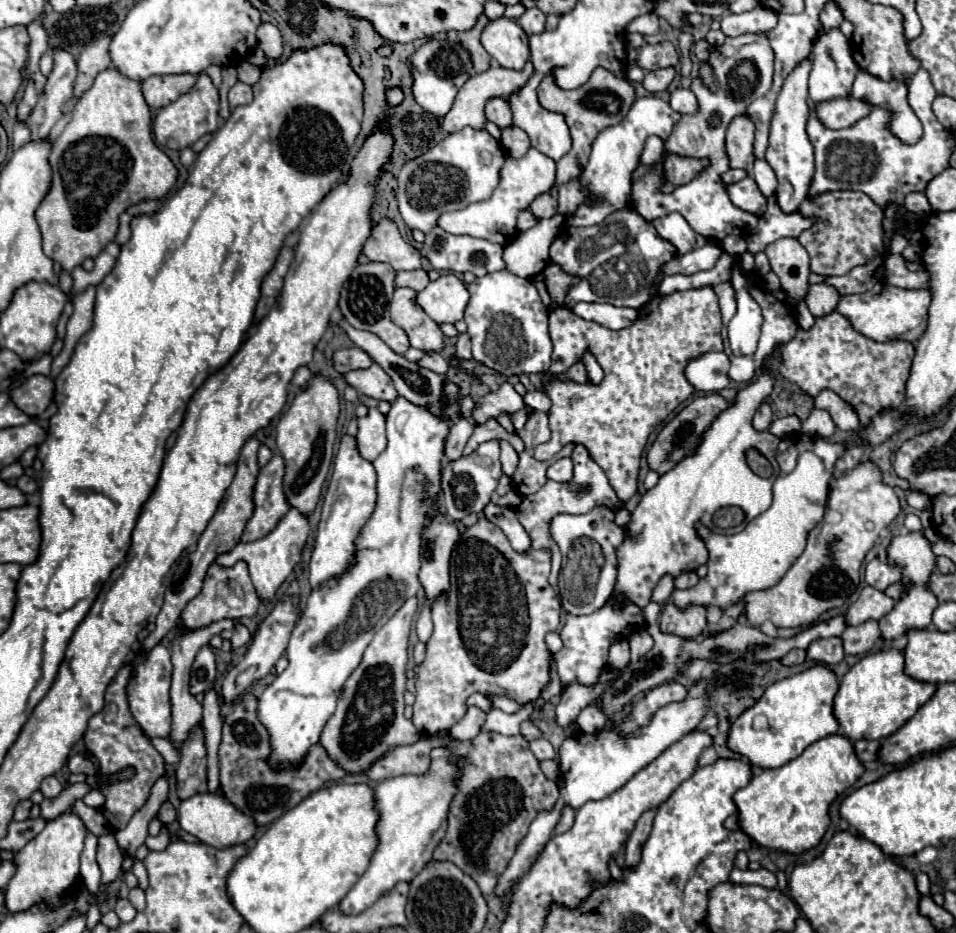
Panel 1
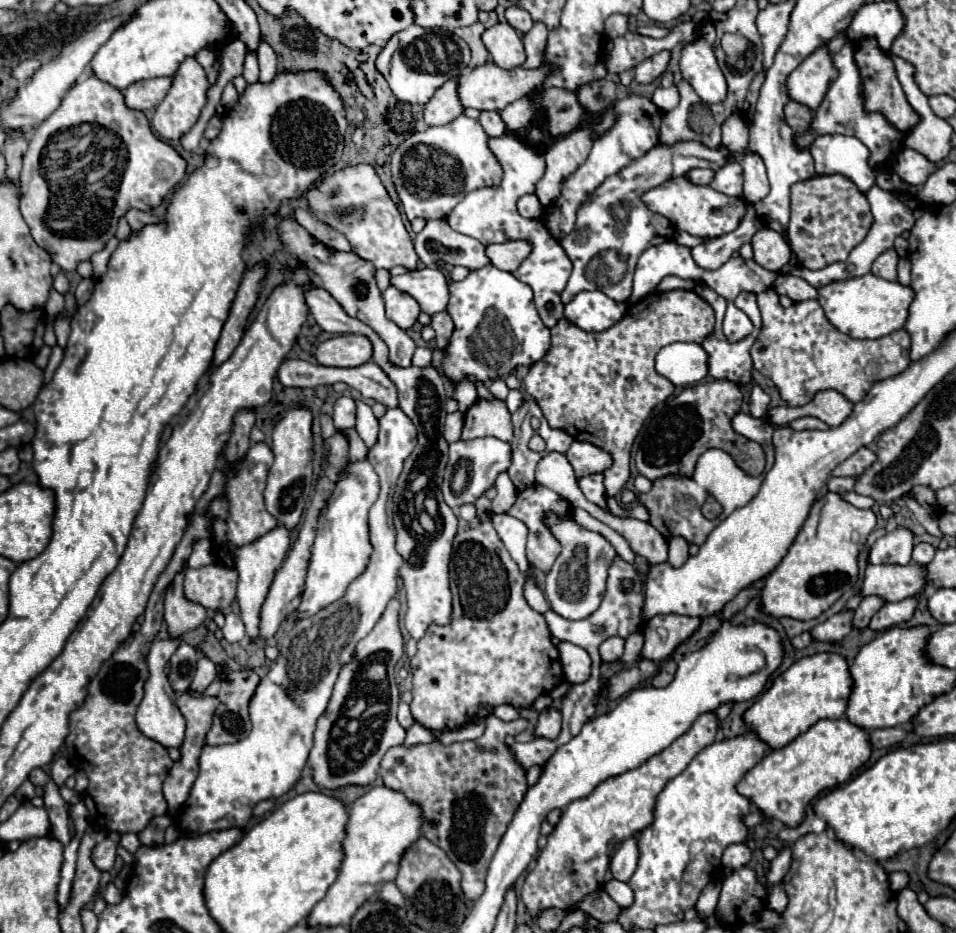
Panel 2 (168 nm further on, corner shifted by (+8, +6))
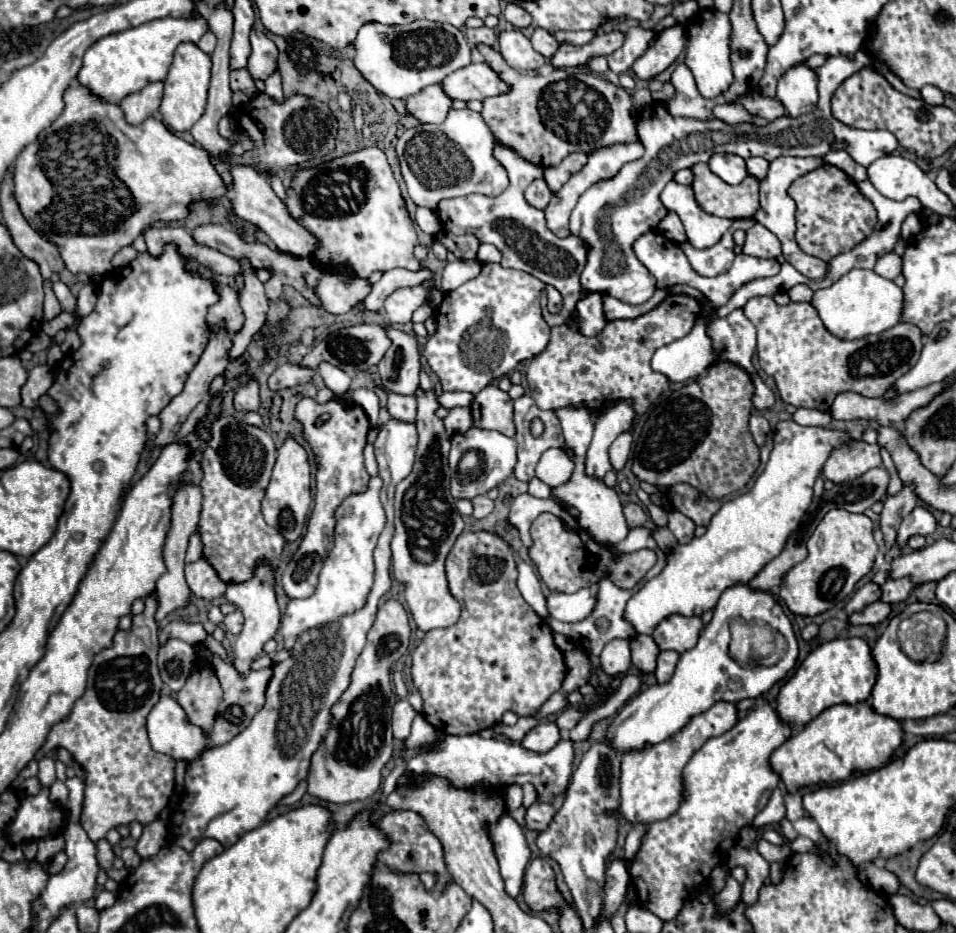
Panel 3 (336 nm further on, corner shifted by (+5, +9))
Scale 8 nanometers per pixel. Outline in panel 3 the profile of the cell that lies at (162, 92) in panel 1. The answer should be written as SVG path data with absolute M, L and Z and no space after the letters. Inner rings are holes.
M151 82L143 90L129 94L121 100L121 108L129 124L141 124L145 118L153 116L159 110L163 98L163 82Z

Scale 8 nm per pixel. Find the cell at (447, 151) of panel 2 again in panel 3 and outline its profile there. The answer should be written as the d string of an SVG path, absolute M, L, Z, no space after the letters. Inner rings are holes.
M465 108L465 110L451 110L441 124L421 124L415 128L405 130L405 134L397 140L397 156L401 162L401 172L407 184L407 192L417 206L425 206L429 210L437 210L437 204L445 198L459 198L467 194L485 194L485 196L499 196L507 188L507 172L493 156L495 136L491 128L485 124L483 116Z

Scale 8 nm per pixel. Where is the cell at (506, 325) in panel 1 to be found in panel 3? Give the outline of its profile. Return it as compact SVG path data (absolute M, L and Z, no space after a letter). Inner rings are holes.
M483 264L483 270L477 278L445 294L439 312L435 312L437 332L429 336L425 346L425 358L431 370L439 376L443 390L465 390L477 394L487 384L509 374L519 362L535 358L547 348L551 328L543 320L539 308L539 292L543 288L545 284L533 276L527 276L527 272L503 268L501 264Z

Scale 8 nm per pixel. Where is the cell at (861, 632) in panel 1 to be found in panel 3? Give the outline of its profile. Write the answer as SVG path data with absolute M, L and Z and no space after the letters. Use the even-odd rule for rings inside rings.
M887 580L881 586L881 602L889 602L889 604L903 602L913 588L915 586L911 584L911 580Z

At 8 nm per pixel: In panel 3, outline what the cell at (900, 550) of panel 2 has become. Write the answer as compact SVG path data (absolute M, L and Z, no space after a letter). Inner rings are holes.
M919 506L919 508L915 508L915 510L903 520L903 524L899 526L895 544L897 544L899 548L905 548L905 546L907 546L907 540L909 540L911 536L917 536L917 534L919 534L919 536L927 536L927 534L931 534L931 532L935 530L935 526L937 526L935 516L933 516L925 506Z

